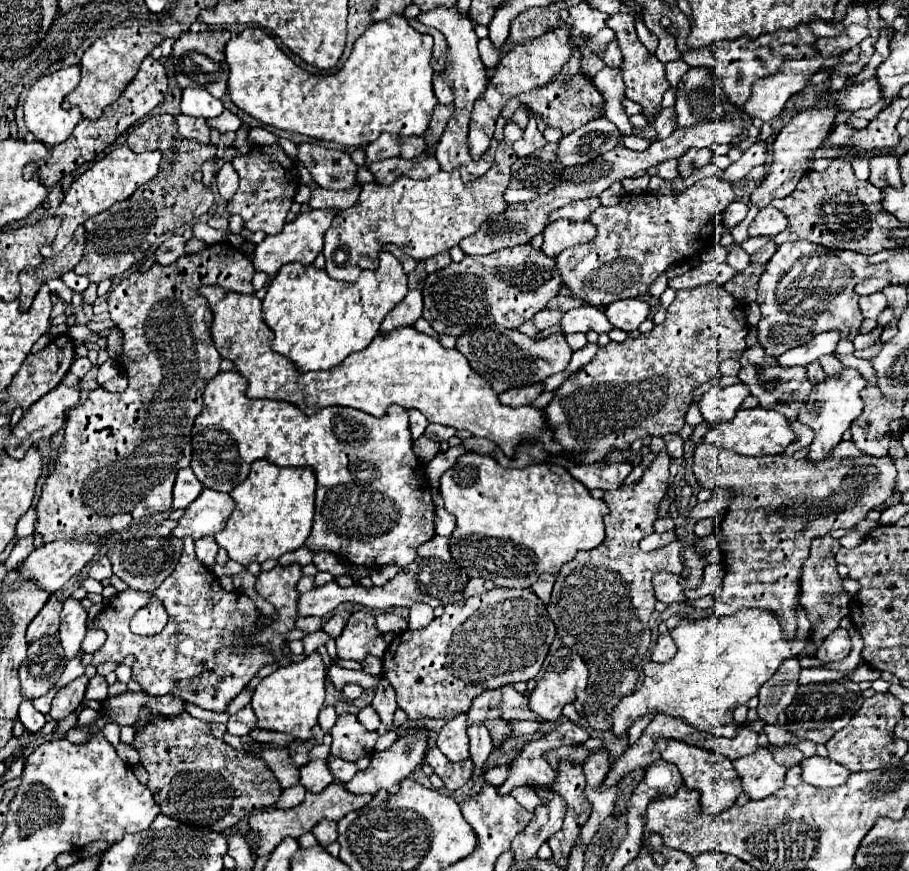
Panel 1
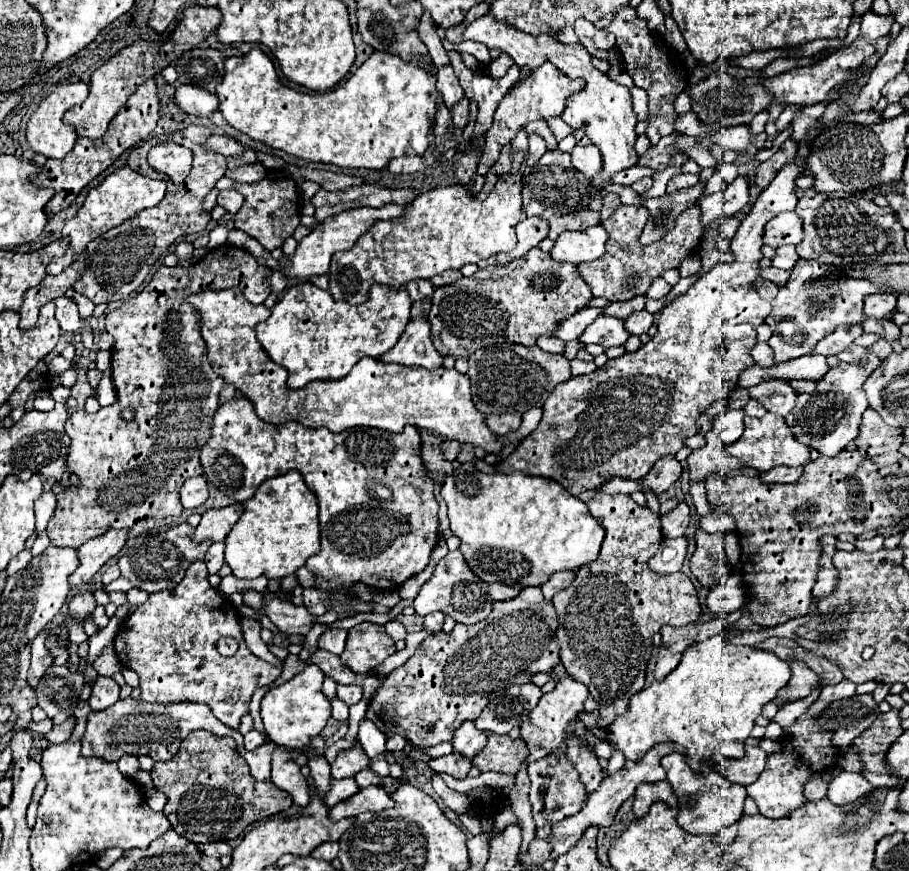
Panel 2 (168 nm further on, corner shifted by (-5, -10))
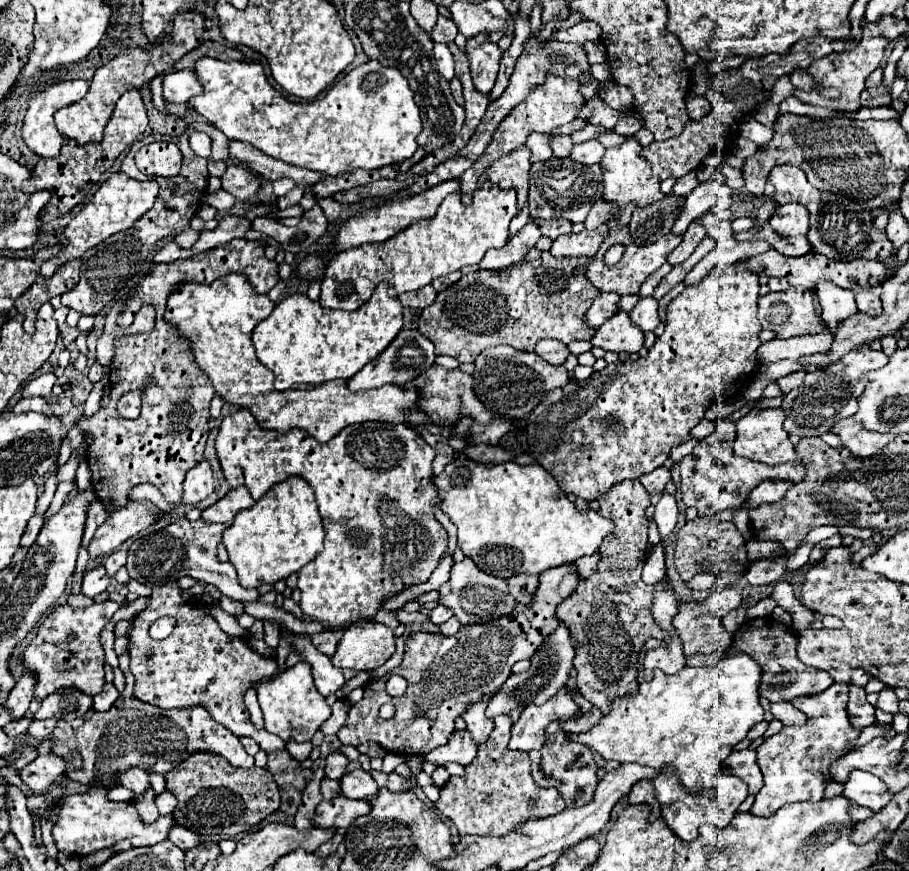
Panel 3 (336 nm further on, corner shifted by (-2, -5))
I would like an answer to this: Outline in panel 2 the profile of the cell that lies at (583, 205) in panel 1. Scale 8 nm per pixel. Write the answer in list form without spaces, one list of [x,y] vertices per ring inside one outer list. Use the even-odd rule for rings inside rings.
[[[582,209],[576,213],[568,213],[568,215],[558,215],[554,219],[550,219],[550,239],[556,239],[562,231],[584,231],[592,225],[600,223],[600,213],[598,211],[590,211],[590,209]]]

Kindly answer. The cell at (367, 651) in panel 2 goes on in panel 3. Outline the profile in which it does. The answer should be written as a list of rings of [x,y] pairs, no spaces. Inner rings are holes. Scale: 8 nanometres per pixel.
[[[359,620],[345,630],[331,662],[343,670],[353,668],[371,672],[383,666],[393,652],[395,638],[387,626],[371,620]]]

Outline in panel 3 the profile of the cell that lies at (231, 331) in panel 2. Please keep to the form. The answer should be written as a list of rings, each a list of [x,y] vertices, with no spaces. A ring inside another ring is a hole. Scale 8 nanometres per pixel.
[[[227,274],[211,284],[181,282],[167,298],[165,322],[175,326],[179,336],[189,342],[197,366],[209,376],[215,394],[239,408],[247,408],[257,424],[263,430],[287,432],[291,428],[301,428],[311,436],[335,438],[345,426],[359,424],[367,420],[375,422],[405,422],[409,426],[429,424],[431,420],[407,408],[413,408],[417,402],[415,390],[403,390],[399,386],[381,386],[377,390],[351,392],[345,380],[325,382],[319,386],[293,386],[287,392],[277,392],[273,388],[273,372],[265,368],[257,356],[251,342],[253,328],[257,322],[267,318],[273,312],[275,304],[265,296],[257,294],[243,274]]]

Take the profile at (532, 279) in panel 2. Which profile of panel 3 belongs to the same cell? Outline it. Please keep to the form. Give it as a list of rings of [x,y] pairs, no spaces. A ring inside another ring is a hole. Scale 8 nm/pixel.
[[[531,248],[529,254],[523,258],[523,262],[507,268],[507,270],[497,270],[497,272],[491,272],[491,270],[477,270],[477,272],[471,272],[467,276],[463,276],[459,282],[455,282],[453,286],[449,286],[447,290],[439,292],[435,302],[431,306],[427,306],[421,316],[419,316],[419,332],[423,336],[427,336],[433,344],[435,344],[435,354],[437,356],[453,356],[457,358],[459,362],[475,362],[475,358],[485,350],[485,348],[491,348],[491,346],[499,346],[499,344],[509,344],[513,346],[515,350],[523,350],[523,352],[533,352],[535,350],[535,344],[539,340],[545,340],[545,338],[553,338],[553,340],[561,340],[563,344],[569,344],[573,340],[591,340],[595,336],[595,328],[589,328],[589,326],[583,326],[583,314],[587,314],[591,302],[595,300],[595,296],[599,296],[599,290],[587,280],[585,272],[587,272],[587,264],[589,264],[589,258],[583,258],[583,256],[569,256],[569,258],[555,258],[551,256],[549,252],[541,252],[537,248]]]

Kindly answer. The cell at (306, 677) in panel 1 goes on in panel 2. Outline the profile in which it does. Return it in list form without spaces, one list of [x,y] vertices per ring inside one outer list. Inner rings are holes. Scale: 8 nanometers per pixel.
[[[306,665],[304,671],[294,675],[280,687],[272,687],[260,701],[260,713],[264,731],[270,741],[288,749],[304,749],[312,737],[320,735],[326,721],[330,719],[330,701],[322,693],[324,673],[318,665]]]

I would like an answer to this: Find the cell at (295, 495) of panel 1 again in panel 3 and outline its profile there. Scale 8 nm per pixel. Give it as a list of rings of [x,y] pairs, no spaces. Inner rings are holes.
[[[299,476],[287,478],[271,488],[267,496],[257,500],[253,508],[241,510],[223,532],[223,544],[229,552],[229,562],[239,574],[239,584],[255,590],[261,584],[275,584],[297,574],[323,550],[323,538],[325,528],[315,494]]]

